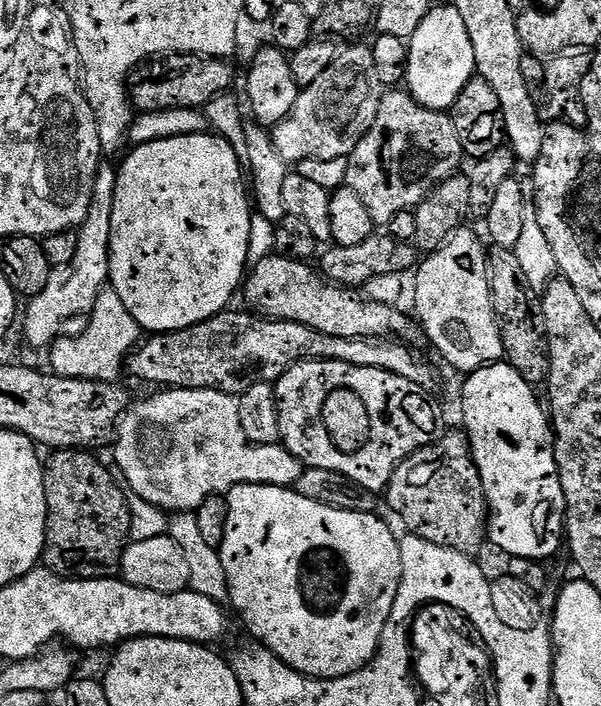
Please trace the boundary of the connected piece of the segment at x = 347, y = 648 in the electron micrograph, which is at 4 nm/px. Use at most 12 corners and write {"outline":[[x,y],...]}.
{"outline":[[234,486],[218,549],[253,641],[316,680],[376,657],[379,515]]}

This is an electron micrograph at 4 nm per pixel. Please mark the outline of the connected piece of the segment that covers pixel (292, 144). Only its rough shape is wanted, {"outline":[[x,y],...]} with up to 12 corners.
{"outline":[[367,47],[339,57],[271,131],[289,166],[342,160],[386,86]]}

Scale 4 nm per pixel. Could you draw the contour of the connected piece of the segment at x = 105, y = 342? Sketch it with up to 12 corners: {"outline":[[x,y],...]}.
{"outline":[[105,286],[80,336],[47,353],[66,380],[116,382],[142,329]]}

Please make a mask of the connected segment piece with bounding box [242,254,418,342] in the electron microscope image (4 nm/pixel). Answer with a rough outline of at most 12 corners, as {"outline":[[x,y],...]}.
{"outline":[[279,254],[247,273],[261,318],[334,338],[411,342],[399,307]]}

